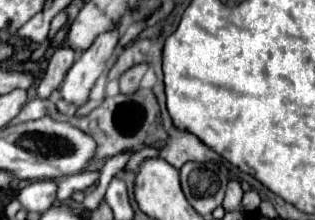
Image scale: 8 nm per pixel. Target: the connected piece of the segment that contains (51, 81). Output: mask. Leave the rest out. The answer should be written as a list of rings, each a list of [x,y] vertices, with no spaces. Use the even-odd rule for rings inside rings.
[[[63,43],[63,45],[59,45],[59,47],[55,49],[55,53],[53,53],[53,57],[51,57],[51,61],[49,61],[47,75],[45,75],[45,79],[41,81],[41,85],[37,87],[37,95],[39,95],[41,99],[47,99],[47,97],[61,85],[65,73],[69,71],[69,67],[71,67],[73,61],[75,61],[75,55],[77,55],[75,49],[69,47],[67,43]]]

